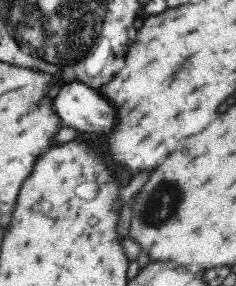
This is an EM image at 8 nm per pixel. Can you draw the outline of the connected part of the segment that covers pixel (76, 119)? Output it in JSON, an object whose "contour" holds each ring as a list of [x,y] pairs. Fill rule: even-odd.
{"contour":[[[78,81],[60,88],[58,96],[54,96],[54,112],[64,127],[74,128],[80,133],[112,134],[111,130],[117,123],[114,106],[110,106],[110,102],[96,90]]]}

